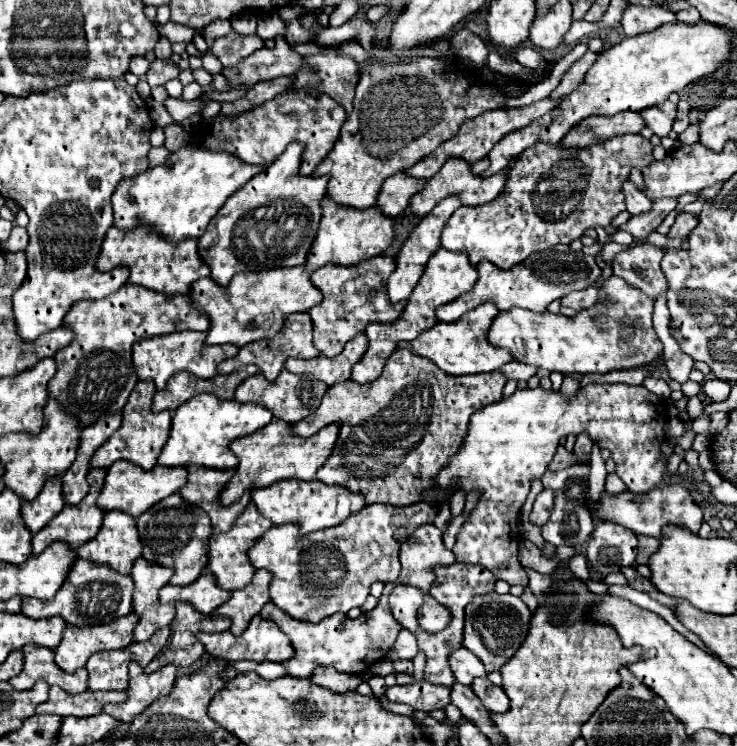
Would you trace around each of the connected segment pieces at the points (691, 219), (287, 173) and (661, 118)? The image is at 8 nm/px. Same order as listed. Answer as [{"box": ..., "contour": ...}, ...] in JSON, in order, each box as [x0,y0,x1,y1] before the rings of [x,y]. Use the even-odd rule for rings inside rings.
[{"box":[668,214,698,240],"contour":[[[678,214],[674,226],[670,228],[668,238],[680,238],[680,240],[684,240],[684,238],[688,238],[688,234],[690,234],[696,226],[698,226],[698,218],[696,218],[694,214]]]},{"box":[198,144,328,286],"contour":[[[290,144],[264,172],[256,174],[246,186],[228,198],[208,224],[206,232],[198,238],[200,256],[212,268],[212,278],[220,286],[228,286],[232,276],[246,268],[272,270],[306,262],[322,218],[320,200],[326,196],[328,176],[302,176],[302,152],[302,144]],[[242,236],[244,250],[238,252],[236,244]]]},{"box":[640,100,676,138],"contour":[[[666,100],[664,104],[646,108],[646,110],[640,112],[640,114],[644,114],[644,120],[646,120],[648,128],[650,128],[656,136],[664,138],[664,136],[668,136],[668,132],[672,130],[672,124],[674,124],[674,120],[676,120],[676,106],[674,106],[670,100]]]}]

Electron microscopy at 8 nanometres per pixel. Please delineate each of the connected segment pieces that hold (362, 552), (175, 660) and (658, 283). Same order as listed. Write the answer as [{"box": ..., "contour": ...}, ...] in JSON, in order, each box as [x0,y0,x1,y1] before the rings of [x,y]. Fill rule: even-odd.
[{"box":[250,502,438,622],"contour":[[[420,502],[404,508],[392,504],[370,504],[364,506],[360,512],[354,512],[344,524],[314,534],[300,534],[296,524],[272,526],[250,550],[250,560],[254,568],[266,568],[268,572],[274,574],[270,584],[270,598],[280,610],[288,612],[296,620],[316,622],[336,612],[346,614],[352,608],[360,608],[366,602],[370,594],[370,586],[374,582],[384,582],[384,584],[396,582],[400,574],[400,560],[398,560],[400,542],[394,538],[396,528],[406,528],[412,534],[422,524],[434,524],[436,514],[438,508],[428,502]]]},{"box":[144,602,230,672],"contour":[[[178,602],[176,604],[176,618],[170,624],[170,642],[168,646],[156,656],[144,672],[154,672],[166,664],[176,664],[178,668],[188,668],[202,658],[206,652],[200,640],[196,638],[198,632],[220,632],[228,630],[230,620],[226,616],[206,616],[200,614],[192,604]]]},{"box":[610,242,668,298],"contour":[[[638,242],[636,246],[616,254],[610,262],[610,268],[612,274],[618,274],[626,284],[648,290],[648,294],[656,298],[658,294],[664,294],[668,290],[668,286],[664,284],[664,274],[660,270],[662,256],[662,248]]]}]

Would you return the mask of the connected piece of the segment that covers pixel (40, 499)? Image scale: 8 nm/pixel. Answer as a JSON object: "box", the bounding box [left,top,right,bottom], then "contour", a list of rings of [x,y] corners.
{"box":[22,478,64,534],"contour":[[[50,478],[34,500],[22,502],[22,518],[32,534],[40,532],[64,508],[62,480]]]}

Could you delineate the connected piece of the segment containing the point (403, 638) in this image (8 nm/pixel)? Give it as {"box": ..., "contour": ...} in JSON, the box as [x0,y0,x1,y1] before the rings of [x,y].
{"box":[388,630,418,660],"contour":[[[400,630],[392,650],[388,652],[388,658],[390,660],[404,660],[404,658],[412,660],[416,654],[418,654],[418,646],[416,646],[414,634],[408,632],[408,630]]]}

